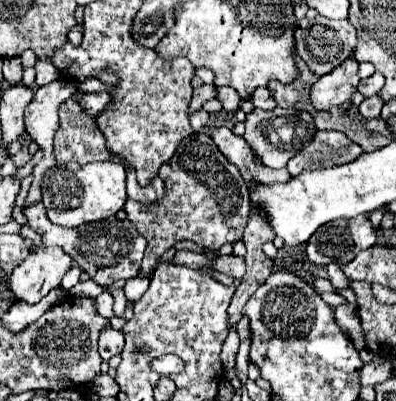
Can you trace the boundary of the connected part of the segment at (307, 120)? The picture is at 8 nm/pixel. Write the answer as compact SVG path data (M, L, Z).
M276 107L272 111L254 109L252 113L246 115L244 139L260 155L262 163L268 167L274 167L274 169L286 167L286 163L294 155L298 155L314 139L314 135L316 135L316 125L314 125L314 117L308 111Z

